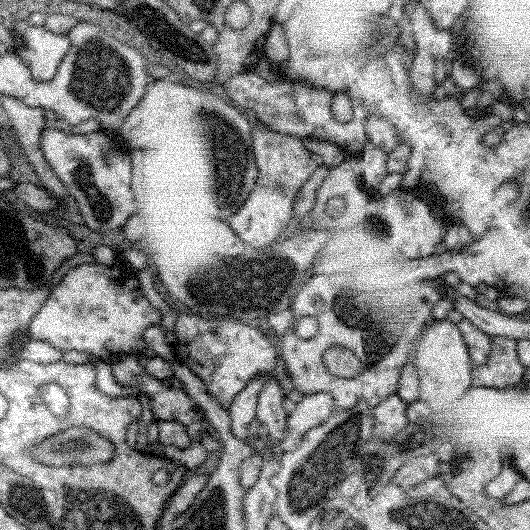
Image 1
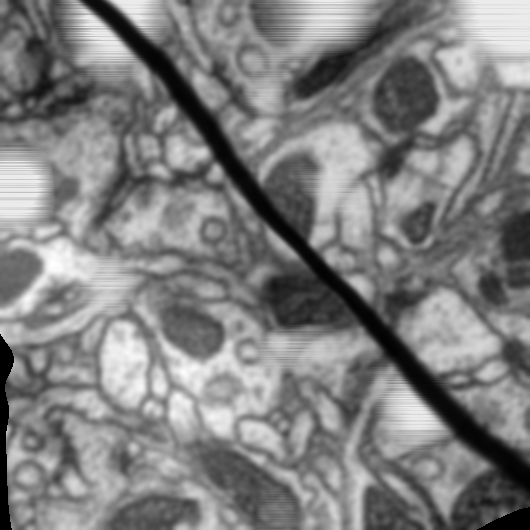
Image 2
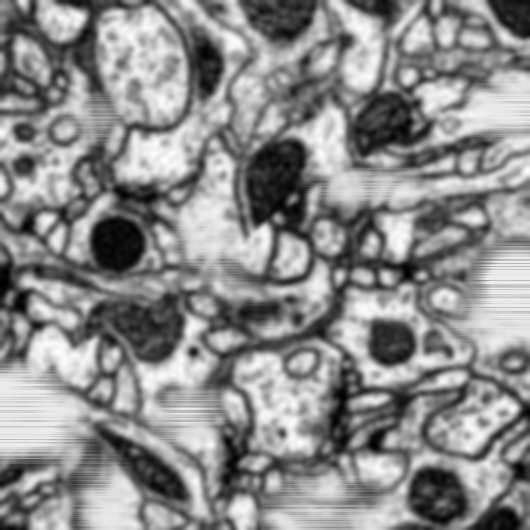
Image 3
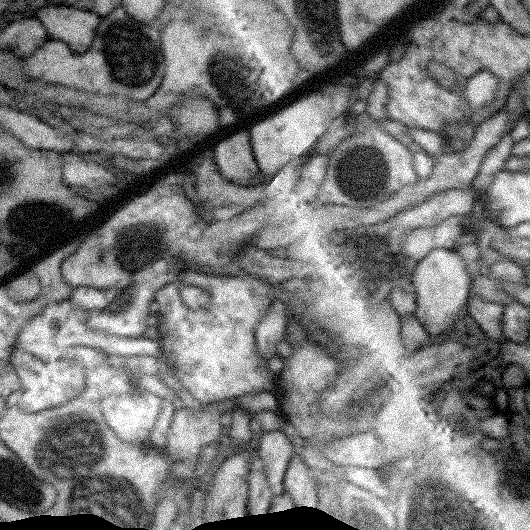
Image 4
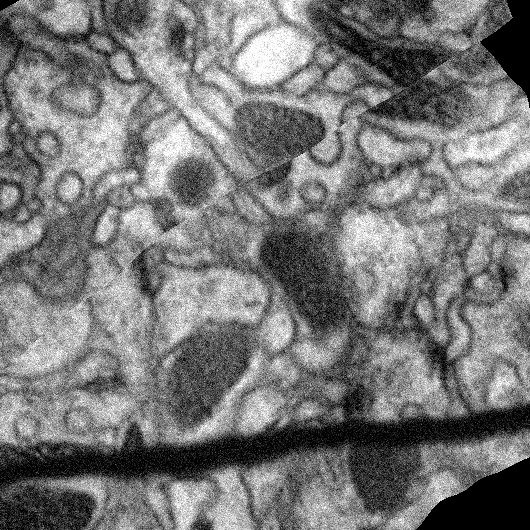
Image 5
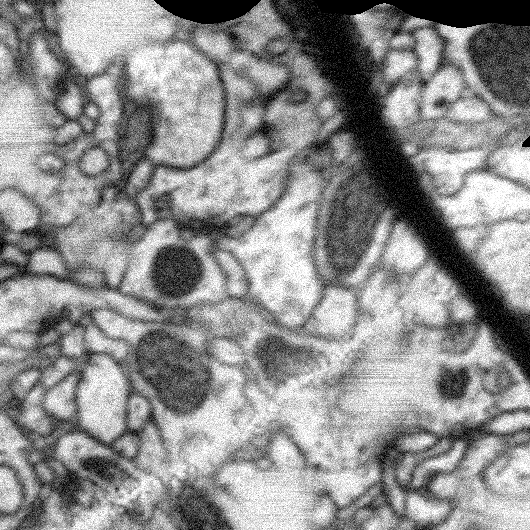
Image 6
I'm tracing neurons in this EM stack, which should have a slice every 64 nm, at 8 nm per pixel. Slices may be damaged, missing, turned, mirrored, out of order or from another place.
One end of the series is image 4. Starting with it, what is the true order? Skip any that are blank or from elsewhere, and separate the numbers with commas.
4, 3, 6, 5, 1, 2

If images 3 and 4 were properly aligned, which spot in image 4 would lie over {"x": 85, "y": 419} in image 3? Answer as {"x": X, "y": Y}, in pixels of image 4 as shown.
{"x": 435, "y": 366}

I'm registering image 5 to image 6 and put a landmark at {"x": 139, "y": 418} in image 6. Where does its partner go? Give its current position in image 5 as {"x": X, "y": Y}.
{"x": 304, "y": 83}

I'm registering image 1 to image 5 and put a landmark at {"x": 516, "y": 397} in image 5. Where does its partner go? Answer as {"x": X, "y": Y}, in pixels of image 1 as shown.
{"x": 41, "y": 407}

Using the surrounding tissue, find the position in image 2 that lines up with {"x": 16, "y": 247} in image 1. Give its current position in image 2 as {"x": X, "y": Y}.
{"x": 507, "y": 256}

